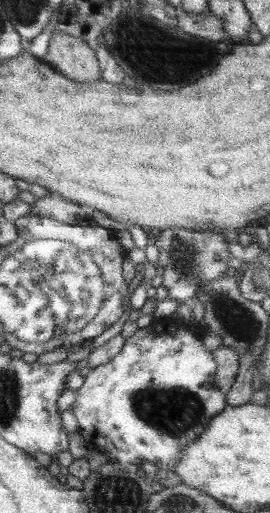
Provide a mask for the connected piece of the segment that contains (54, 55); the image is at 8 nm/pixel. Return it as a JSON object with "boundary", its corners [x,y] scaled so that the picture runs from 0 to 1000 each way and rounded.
{"boundary":[[[200,62],[181,78],[167,121],[241,150],[293,162],[352,162],[378,156],[356,96],[319,78],[244,62]]]}

